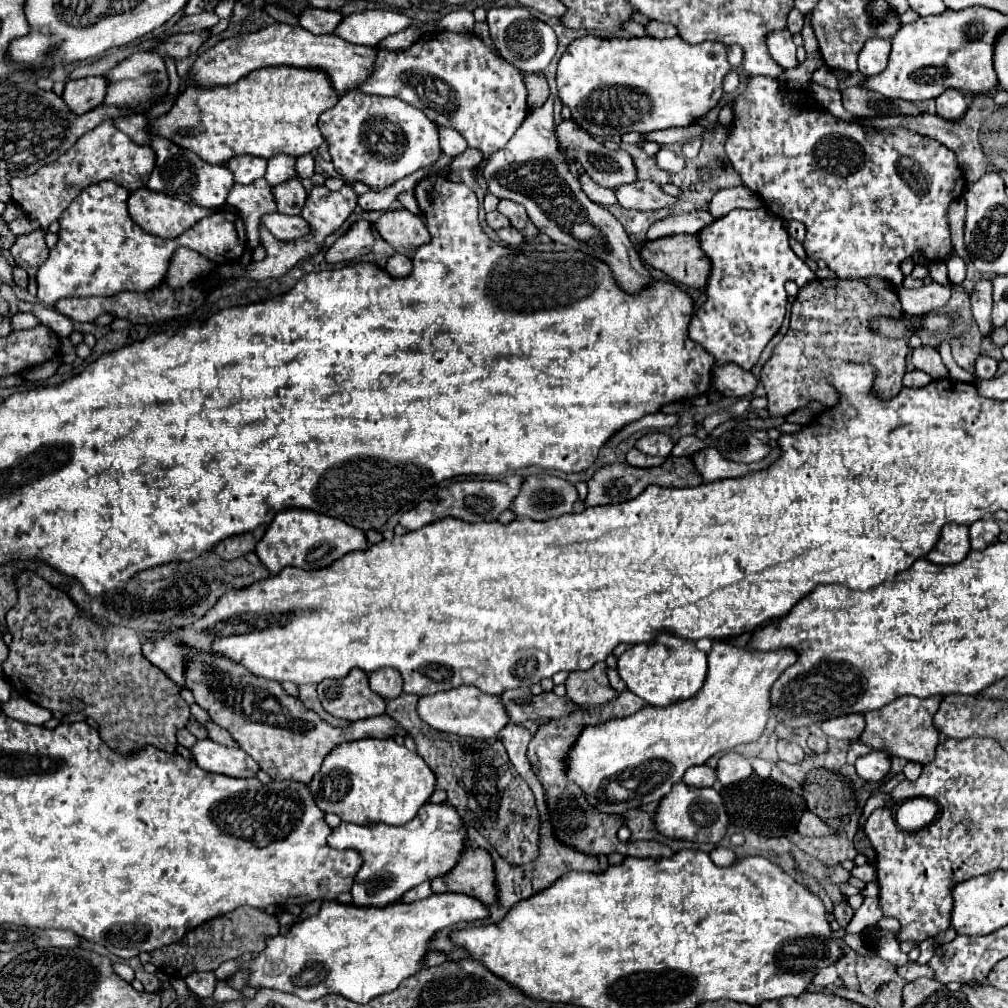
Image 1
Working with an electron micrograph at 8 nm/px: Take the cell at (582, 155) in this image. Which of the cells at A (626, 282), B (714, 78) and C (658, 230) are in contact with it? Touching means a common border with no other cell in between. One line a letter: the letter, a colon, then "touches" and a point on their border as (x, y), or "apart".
A: touches (559, 147)
B: touches (581, 127)
C: apart

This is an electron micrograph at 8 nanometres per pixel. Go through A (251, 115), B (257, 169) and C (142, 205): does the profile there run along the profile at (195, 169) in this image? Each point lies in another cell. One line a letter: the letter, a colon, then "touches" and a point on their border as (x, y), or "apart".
A: touches (187, 149)
B: touches (231, 172)
C: touches (178, 199)

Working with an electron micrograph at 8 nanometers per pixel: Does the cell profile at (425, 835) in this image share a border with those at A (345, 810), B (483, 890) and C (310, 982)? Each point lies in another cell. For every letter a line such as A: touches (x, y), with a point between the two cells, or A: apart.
A: touches (383, 823)
B: touches (450, 868)
C: touches (375, 906)

